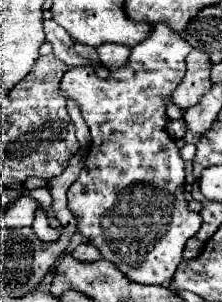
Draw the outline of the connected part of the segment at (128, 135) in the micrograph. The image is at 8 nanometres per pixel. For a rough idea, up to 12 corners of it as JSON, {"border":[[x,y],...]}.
{"border":[[55,20],[91,150],[67,206],[133,282],[203,224],[167,134],[191,44],[165,24],[101,80]]}

